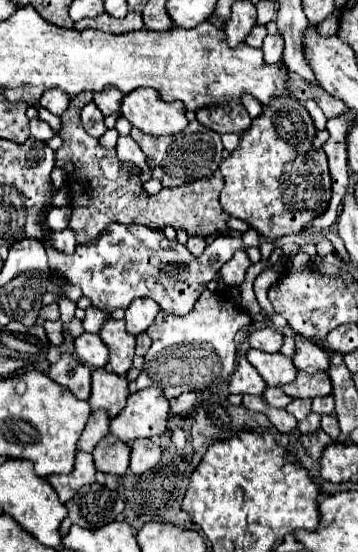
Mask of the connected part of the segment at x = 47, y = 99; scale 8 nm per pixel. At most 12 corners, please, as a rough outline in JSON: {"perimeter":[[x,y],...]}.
{"perimeter":[[50,89],[40,97],[54,115],[62,115],[70,97],[60,89]]}

